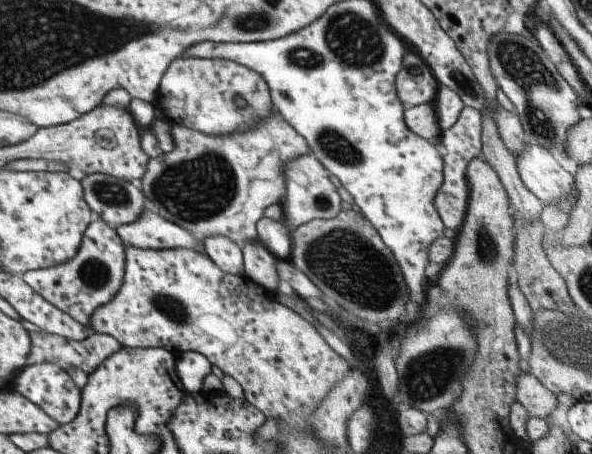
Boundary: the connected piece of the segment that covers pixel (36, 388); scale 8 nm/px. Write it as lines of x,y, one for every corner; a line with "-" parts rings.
43,362
25,367
17,377
16,390
25,398
32,400
33,404
41,405
41,408
44,408
45,412
48,412
49,416
55,418
59,424
72,423
80,415
83,390
59,364

